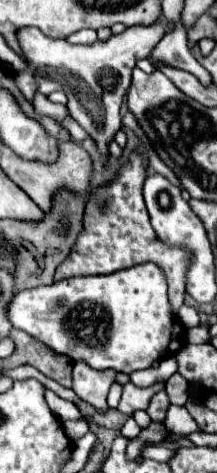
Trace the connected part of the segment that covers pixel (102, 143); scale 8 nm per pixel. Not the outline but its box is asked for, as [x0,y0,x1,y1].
[19,18,173,156]

